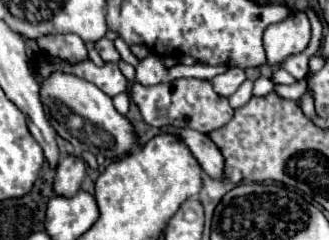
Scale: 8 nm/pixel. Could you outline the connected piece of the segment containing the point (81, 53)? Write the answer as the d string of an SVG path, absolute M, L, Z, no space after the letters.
M67 33L67 35L45 35L45 37L39 37L37 43L45 55L51 55L59 61L69 63L69 65L87 61L87 57L89 57L83 39L77 35L71 35L71 33Z

